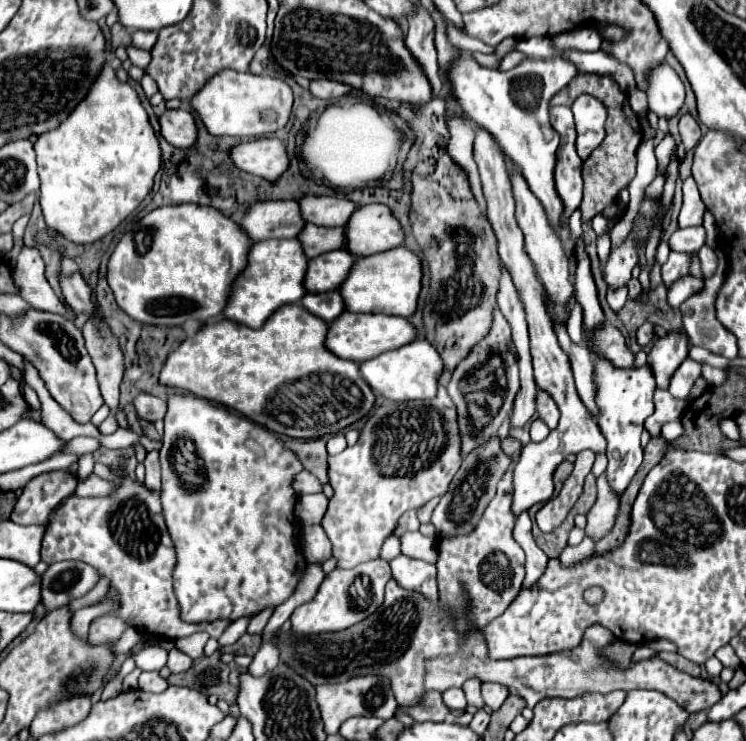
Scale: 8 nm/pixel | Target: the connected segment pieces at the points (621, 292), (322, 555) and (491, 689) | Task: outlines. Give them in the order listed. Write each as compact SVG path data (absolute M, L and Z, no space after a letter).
M621 287L621 289L611 289L611 291L607 293L607 303L609 303L609 307L611 307L615 313L625 305L625 301L627 301L627 289L625 289L625 287Z
M321 525L303 527L301 549L309 563L323 563L331 557L331 541Z
M483 683L481 685L481 697L483 697L485 705L495 711L507 699L507 689L505 687L499 687L497 683Z

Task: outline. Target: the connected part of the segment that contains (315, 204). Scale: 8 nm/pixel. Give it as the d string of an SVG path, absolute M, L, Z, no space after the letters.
M305 195L297 203L299 203L301 217L307 223L323 225L323 227L343 227L343 223L347 223L347 219L357 209L355 203L337 197Z

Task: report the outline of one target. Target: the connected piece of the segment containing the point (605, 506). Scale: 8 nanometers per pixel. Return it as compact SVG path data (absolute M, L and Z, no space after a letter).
M603 475L597 477L597 499L587 513L585 535L596 542L603 539L615 524L617 509L619 499L615 499L615 495L607 491L607 479L603 479Z

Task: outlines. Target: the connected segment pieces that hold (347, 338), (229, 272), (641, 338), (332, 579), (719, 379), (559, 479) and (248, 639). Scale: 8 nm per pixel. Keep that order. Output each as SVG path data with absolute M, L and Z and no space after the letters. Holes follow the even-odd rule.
M341 313L335 321L329 323L329 331L325 337L325 347L341 359L363 363L389 351L393 347L401 347L411 343L417 337L417 329L405 317L391 317L391 315L373 315L373 313Z
M195 203L159 207L147 213L135 225L135 229L127 231L115 245L107 261L107 283L115 295L117 305L139 323L177 327L185 321L217 317L227 303L235 275L239 275L243 263L247 261L247 247L251 247L251 241L247 235L243 235L243 231L239 231L237 223L213 207Z
M643 323L641 327L639 327L639 331L637 331L637 343L641 345L641 347L645 347L647 343L651 343L653 341L653 337L655 337L655 323Z
M385 559L367 561L353 569L337 567L335 571L325 575L317 595L309 603L293 611L291 629L297 635L319 635L319 633L337 633L353 627L355 623L367 619L383 603L383 589L389 579L391 579L391 569ZM351 589L353 589L353 601L351 601Z
M703 363L701 375L707 379L707 383L723 383L723 369L715 369L715 367Z
M564 461L554 472L554 495L557 496L563 485L564 480L570 475L573 470L574 464L571 462Z
M245 633L245 635L235 643L235 645L225 647L225 649L231 651L231 653L237 653L237 655L245 653L245 655L253 657L255 651L259 649L259 643L261 643L261 635L247 635L247 633Z

